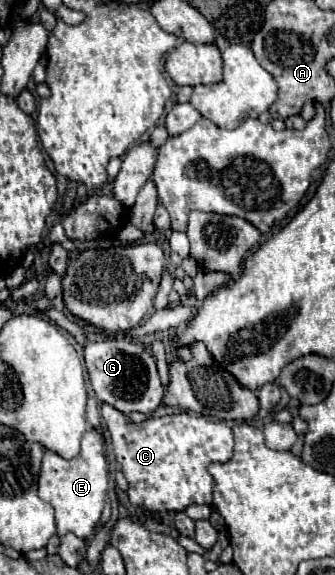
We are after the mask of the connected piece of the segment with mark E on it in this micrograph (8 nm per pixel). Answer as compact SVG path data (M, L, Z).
M88 429L84 433L82 451L74 459L66 461L52 451L44 453L38 479L38 497L54 507L58 537L64 537L66 533L74 533L80 539L92 537L102 515L106 491L108 491L108 465L104 455L104 437L96 429Z

